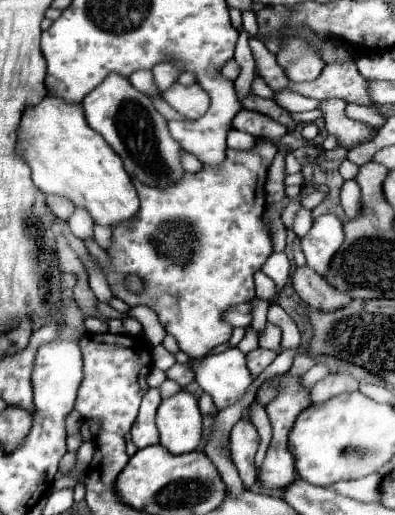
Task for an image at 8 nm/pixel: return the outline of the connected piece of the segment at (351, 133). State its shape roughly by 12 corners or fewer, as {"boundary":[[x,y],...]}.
{"boundary":[[323,100],[327,132],[346,149],[377,134],[371,126],[347,118],[343,100]]}

